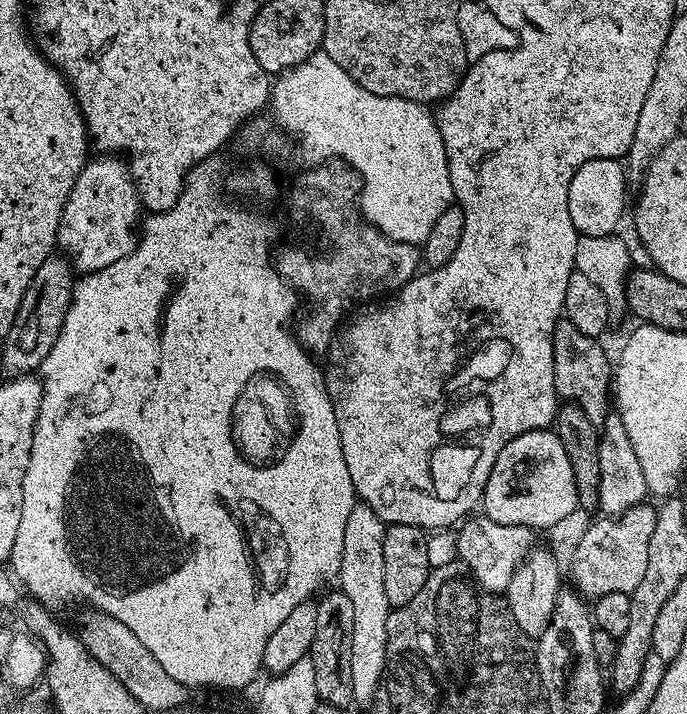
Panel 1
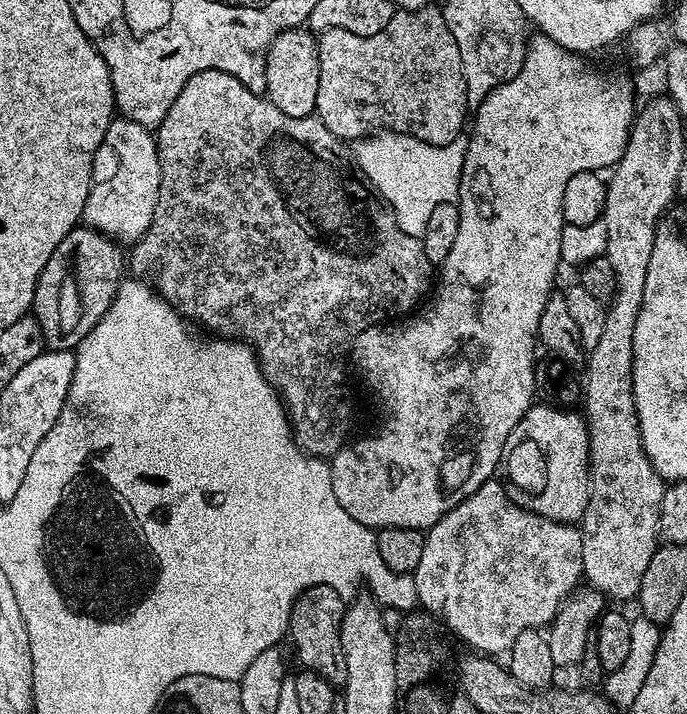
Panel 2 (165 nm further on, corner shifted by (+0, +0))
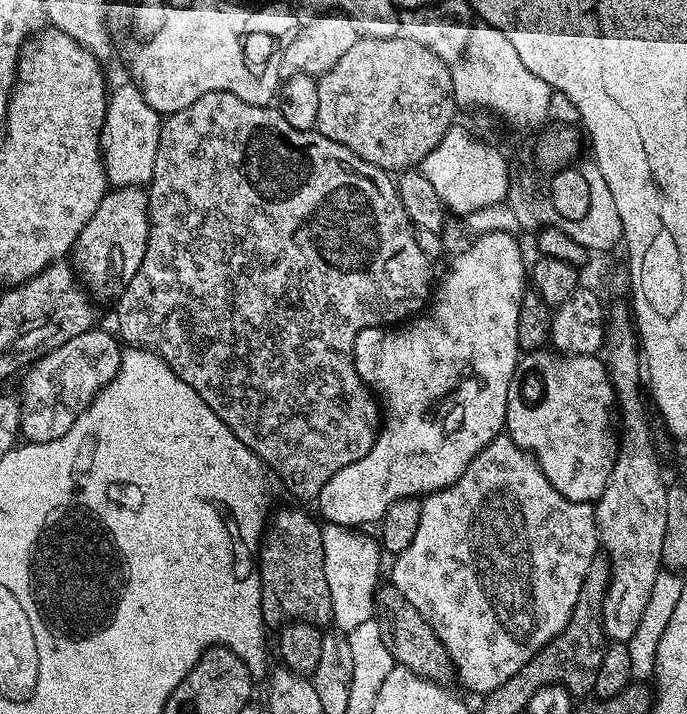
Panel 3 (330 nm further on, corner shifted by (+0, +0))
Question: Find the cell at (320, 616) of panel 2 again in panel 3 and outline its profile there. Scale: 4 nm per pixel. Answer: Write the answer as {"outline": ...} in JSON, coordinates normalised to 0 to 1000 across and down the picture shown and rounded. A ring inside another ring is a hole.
{"outline":[[[413,711],[399,728],[400,723],[376,775],[376,838],[381,843],[386,875],[412,877],[426,868],[461,877],[482,875],[486,861],[467,735],[460,735],[437,711]]]}

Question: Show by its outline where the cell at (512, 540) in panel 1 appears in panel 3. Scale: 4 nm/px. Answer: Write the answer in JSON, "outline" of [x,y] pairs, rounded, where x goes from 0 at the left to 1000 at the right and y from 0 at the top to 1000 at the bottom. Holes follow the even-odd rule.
{"outline":[[[738,608],[716,615],[697,636],[678,653],[672,669],[667,669],[655,681],[640,689],[629,689],[614,700],[614,727],[608,730],[608,744],[603,746],[603,759],[591,765],[575,780],[571,790],[568,815],[614,860],[614,866],[629,880],[630,888],[640,895],[652,913],[659,937],[670,940],[670,952],[687,969],[709,972],[731,961],[738,951],[747,950],[758,936],[764,934],[779,917],[783,917],[805,894],[830,871],[830,860],[836,854],[836,843],[841,843],[841,826],[847,826],[847,810],[853,810],[853,798],[859,787],[870,777],[873,755],[868,741],[868,714],[862,706],[830,703],[806,681],[801,681],[801,669],[789,664],[783,647],[766,627],[755,627]]]}

